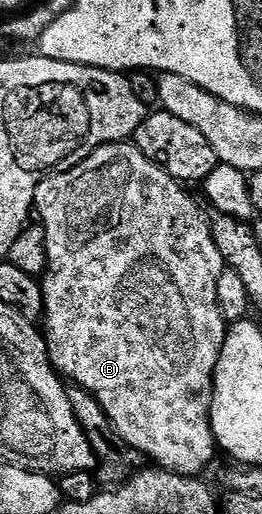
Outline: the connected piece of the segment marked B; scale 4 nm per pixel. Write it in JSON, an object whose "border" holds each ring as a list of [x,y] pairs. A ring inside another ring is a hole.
{"border":[[[130,141],[111,142],[108,146],[102,146],[92,152],[90,156],[81,164],[77,164],[71,170],[66,170],[60,174],[48,174],[44,182],[37,188],[35,193],[35,206],[41,210],[44,217],[42,222],[45,232],[47,233],[47,270],[41,275],[41,285],[43,287],[43,312],[45,315],[45,323],[47,322],[47,330],[45,326],[45,345],[47,354],[51,358],[51,367],[55,369],[56,374],[62,376],[68,383],[80,386],[82,389],[88,390],[92,396],[101,404],[105,415],[112,422],[113,428],[128,442],[133,448],[140,451],[144,459],[151,458],[156,467],[172,470],[174,474],[189,474],[192,476],[202,475],[203,469],[214,460],[217,455],[217,447],[215,445],[215,437],[211,431],[211,397],[215,391],[215,369],[217,368],[217,360],[219,353],[223,347],[223,341],[229,329],[229,323],[224,318],[219,301],[217,300],[217,279],[220,278],[221,272],[225,269],[223,265],[223,257],[221,252],[217,252],[217,244],[213,242],[213,232],[211,231],[211,218],[208,215],[203,215],[203,210],[186,194],[184,183],[178,182],[173,176],[169,176],[156,162],[151,162],[139,151]]]}

